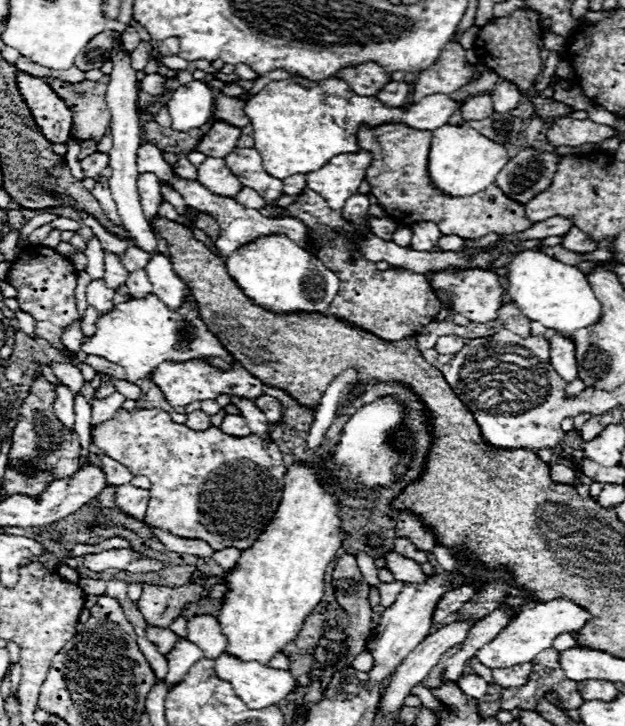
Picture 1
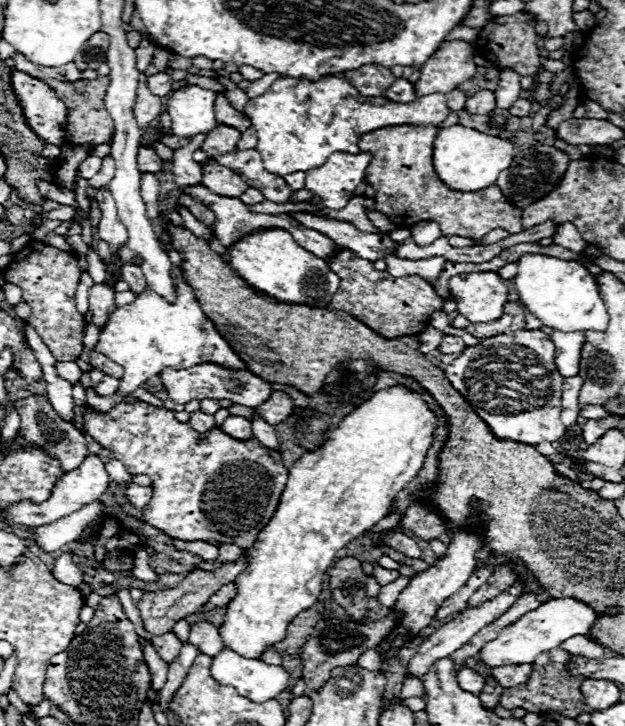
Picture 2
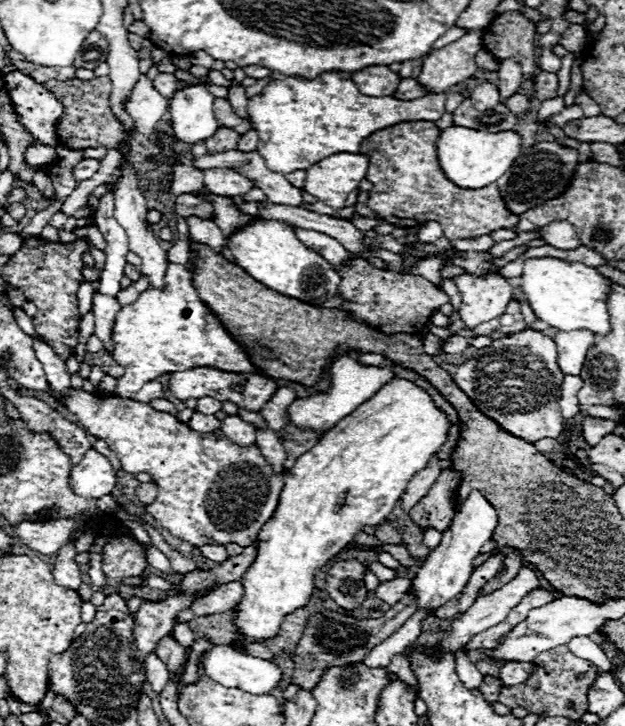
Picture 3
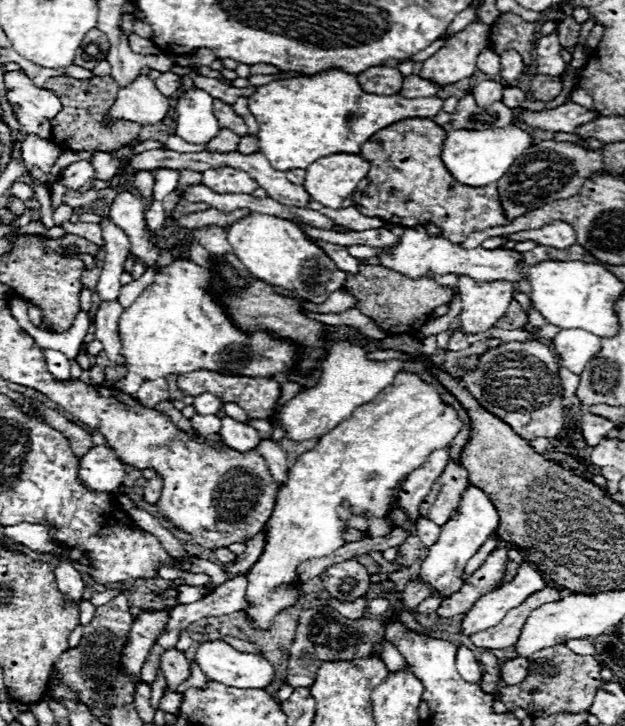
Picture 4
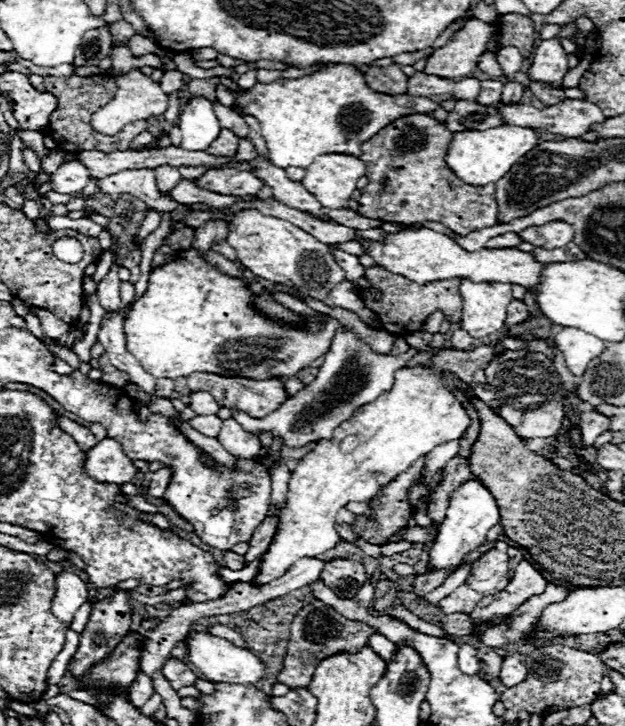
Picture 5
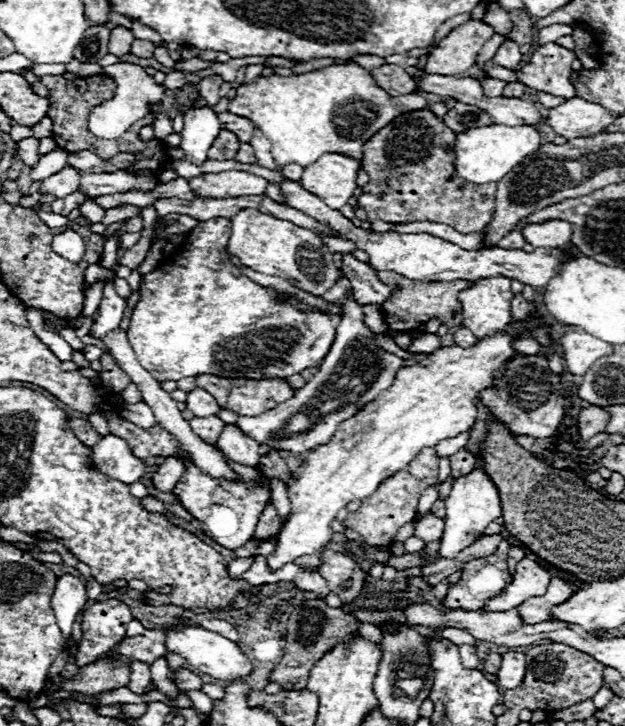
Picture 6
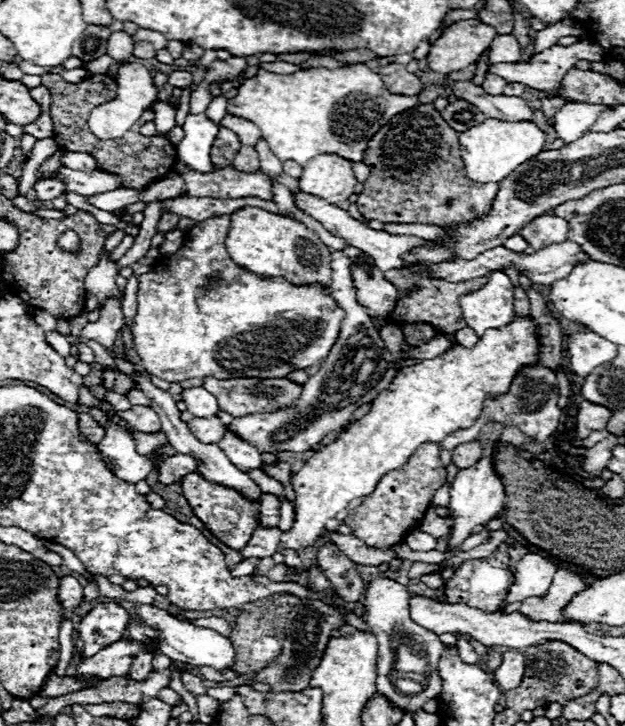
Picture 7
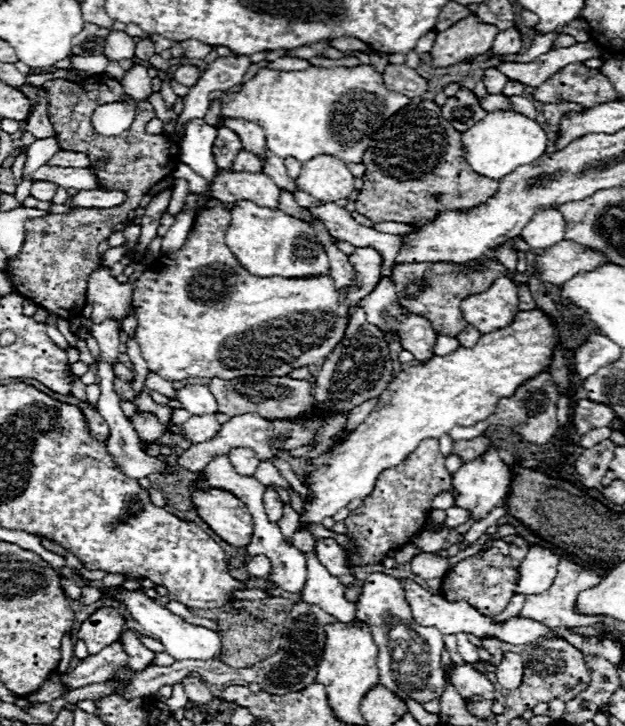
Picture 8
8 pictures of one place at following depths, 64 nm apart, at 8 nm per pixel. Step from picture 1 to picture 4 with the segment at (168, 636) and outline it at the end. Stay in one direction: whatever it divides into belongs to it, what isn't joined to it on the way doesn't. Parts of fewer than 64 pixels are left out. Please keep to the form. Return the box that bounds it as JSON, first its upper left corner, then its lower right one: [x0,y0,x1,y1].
[162,648,190,688]

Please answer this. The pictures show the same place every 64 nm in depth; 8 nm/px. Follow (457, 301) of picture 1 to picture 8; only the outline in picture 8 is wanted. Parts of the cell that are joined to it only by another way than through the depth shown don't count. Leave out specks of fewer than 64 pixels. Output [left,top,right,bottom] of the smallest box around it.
[460,276,518,334]

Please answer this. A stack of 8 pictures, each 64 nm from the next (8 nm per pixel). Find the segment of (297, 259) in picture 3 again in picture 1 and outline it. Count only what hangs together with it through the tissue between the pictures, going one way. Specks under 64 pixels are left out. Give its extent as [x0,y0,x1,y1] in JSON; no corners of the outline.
[226,236,340,314]

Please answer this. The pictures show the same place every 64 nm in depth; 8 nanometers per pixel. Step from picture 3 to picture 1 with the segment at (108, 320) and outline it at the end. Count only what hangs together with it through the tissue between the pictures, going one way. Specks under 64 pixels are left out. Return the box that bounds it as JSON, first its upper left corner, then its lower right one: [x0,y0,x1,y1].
[86,278,116,314]

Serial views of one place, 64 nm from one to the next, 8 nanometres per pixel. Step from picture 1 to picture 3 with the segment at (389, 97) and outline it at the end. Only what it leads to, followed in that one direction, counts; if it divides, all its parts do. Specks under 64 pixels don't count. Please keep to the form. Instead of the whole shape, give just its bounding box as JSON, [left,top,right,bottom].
[392,78,428,100]

